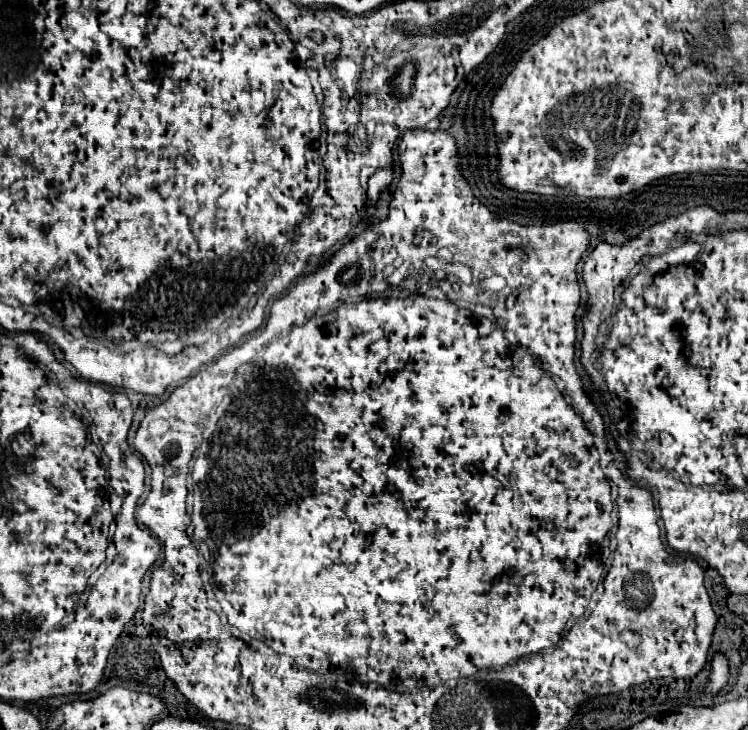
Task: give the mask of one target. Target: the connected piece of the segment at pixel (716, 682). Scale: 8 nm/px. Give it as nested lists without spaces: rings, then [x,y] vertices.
[[[716,653],[714,661],[712,661],[712,673],[710,673],[710,681],[708,681],[706,691],[718,693],[726,683],[728,683],[728,659],[726,659],[726,655]]]

